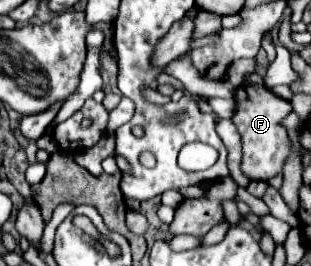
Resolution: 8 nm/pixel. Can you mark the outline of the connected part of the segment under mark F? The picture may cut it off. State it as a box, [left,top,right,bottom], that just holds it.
[232,84,292,180]

